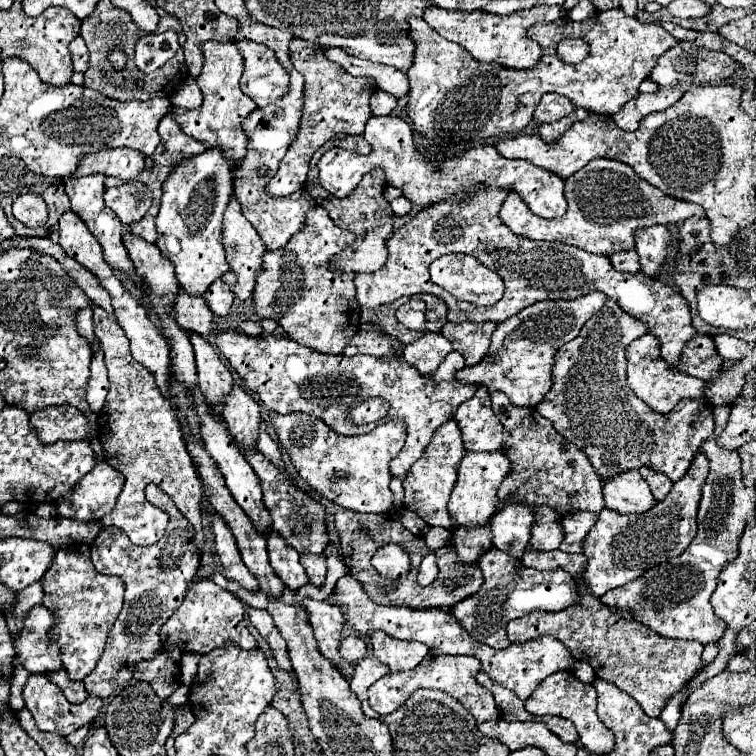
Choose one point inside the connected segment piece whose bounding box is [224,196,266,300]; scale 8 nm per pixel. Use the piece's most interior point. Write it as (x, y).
(244, 248)

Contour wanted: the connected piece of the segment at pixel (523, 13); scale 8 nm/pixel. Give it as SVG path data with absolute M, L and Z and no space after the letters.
M534 6L532 10L520 10L508 16L488 14L488 12L450 12L440 8L428 8L424 12L424 22L432 26L438 34L442 34L446 40L456 42L464 46L476 60L480 62L492 62L504 68L516 68L516 70L532 70L542 58L542 50L538 42L528 38L528 28L538 22L554 22L566 16L566 10L562 6Z

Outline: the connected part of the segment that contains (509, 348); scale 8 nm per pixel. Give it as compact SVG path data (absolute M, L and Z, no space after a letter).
M590 292L576 300L544 300L536 302L516 316L498 324L492 334L488 354L476 366L462 368L456 376L460 382L484 384L490 392L502 390L516 406L538 406L552 386L552 364L556 350L574 340L584 322L596 314L606 302L604 292Z

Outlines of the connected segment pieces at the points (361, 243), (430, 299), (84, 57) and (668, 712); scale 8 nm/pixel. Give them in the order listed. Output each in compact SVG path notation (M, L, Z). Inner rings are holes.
M346 136L346 138L332 138L328 140L320 150L316 150L316 154L312 156L310 160L310 172L308 172L308 182L306 182L306 190L308 194L312 194L312 198L316 200L318 206L322 206L324 210L328 210L330 218L336 222L336 226L344 228L344 230L350 230L356 234L356 240L344 250L344 254L340 254L340 258L344 260L346 264L346 272L376 272L384 266L384 262L388 260L388 250L386 250L386 242L394 230L394 222L396 222L396 216L392 214L392 208L390 204L382 198L382 190L386 186L386 178L384 178L384 172L380 172L378 168L370 170L362 180L360 184L352 190L352 194L348 194L348 198L334 198L330 196L318 182L318 168L316 168L316 162L320 160L320 156L334 148L334 146L340 146L344 150L350 150L350 152L356 152L356 154L368 154L370 152L370 144L364 140L364 136Z
M422 294L422 300L426 302L426 332L440 332L446 324L446 304L432 294Z
M76 36L70 42L70 54L72 54L72 64L74 64L74 72L86 72L88 70L88 50L86 44L80 36Z
M682 688L674 698L670 698L670 702L666 704L666 710L660 714L660 720L666 724L666 728L668 728L670 734L674 734L674 728L676 728L676 724L678 724L680 710L682 710L682 708L680 708L682 700L684 700L684 688Z

